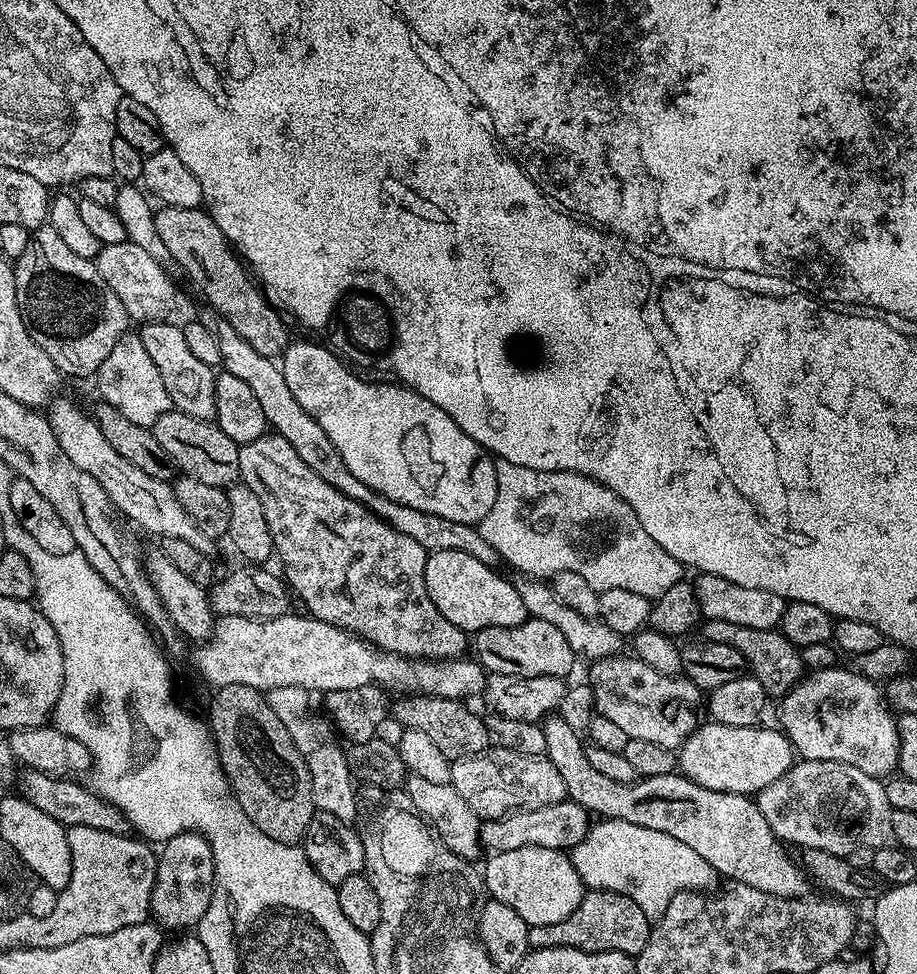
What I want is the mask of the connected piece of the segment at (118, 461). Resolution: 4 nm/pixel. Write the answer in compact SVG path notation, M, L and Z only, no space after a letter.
M56 398L51 401L46 415L50 426L54 430L54 438L58 438L58 446L62 446L62 452L78 470L86 470L102 490L106 490L113 509L125 521L133 520L144 532L149 532L152 536L157 536L161 541L166 538L183 538L190 542L190 546L198 546L198 550L211 553L214 548L213 540L198 526L194 526L194 518L182 510L182 502L178 502L175 487L167 480L150 478L150 474L138 470L138 466L133 466L131 462L126 462L110 442L106 442L102 430L98 430L95 419L88 416L80 408L75 408L68 400Z

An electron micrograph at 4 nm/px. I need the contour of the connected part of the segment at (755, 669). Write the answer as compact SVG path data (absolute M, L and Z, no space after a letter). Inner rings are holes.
M707 619L702 626L703 639L732 645L744 658L751 675L758 678L769 697L782 698L805 675L801 649L792 644L778 630L761 630L754 627L735 625L722 619Z

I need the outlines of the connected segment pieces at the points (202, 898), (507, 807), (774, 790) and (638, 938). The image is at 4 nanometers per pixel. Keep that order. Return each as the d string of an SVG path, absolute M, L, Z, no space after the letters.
M193 830L163 841L161 848L156 858L151 919L164 930L195 929L206 914L206 906L210 906L214 886L214 858L208 839Z
M489 746L477 756L455 757L451 765L452 788L458 790L466 806L484 820L497 820L522 808L550 806L554 802L562 802L568 795L562 774L558 774L554 762L550 762L547 755L518 754L514 750Z
M801 759L776 782L756 794L762 816L769 822L773 834L783 843L798 844L801 849L826 850L827 853L847 857L858 848L878 849L895 843L891 829L892 807L886 799L884 784L849 763L833 760Z
M585 891L580 905L562 922L531 926L528 946L533 948L581 948L587 952L621 952L633 958L640 955L652 933L652 924L642 914L638 902L630 902L617 892Z

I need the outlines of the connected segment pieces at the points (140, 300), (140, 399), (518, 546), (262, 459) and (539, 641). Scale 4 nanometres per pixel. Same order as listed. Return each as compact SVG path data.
M132 243L103 245L94 261L98 274L102 274L102 278L106 278L106 286L118 294L118 302L122 302L129 321L167 321L176 304L176 288L167 270L142 245Z
M129 330L110 350L106 362L96 371L94 377L96 388L100 391L99 399L103 403L114 406L122 418L135 422L137 426L151 428L162 414L173 411L170 394L166 394L166 385L162 382L162 374L158 374L158 366L150 359L146 346L142 346L142 338L135 331Z
M501 459L496 460L496 477L498 498L494 498L494 507L480 520L478 527L482 538L494 546L497 557L517 568L517 573L533 578L553 578L560 571L573 571L582 574L598 593L634 590L634 594L649 598L666 594L670 586L682 579L682 566L646 534L642 522L638 522L638 514L634 514L614 490L602 486L594 478L577 472L530 470Z
M269 430L262 438L254 438L254 442L241 444L238 450L238 470L240 471L240 480L246 486L250 486L250 490L254 490L254 494L258 494L258 498L262 502L262 510L266 510L266 522L270 526L272 546L278 560L280 556L281 566L284 567L283 579L294 593L295 599L297 596L308 607L305 608L307 615L327 624L345 628L348 632L353 632L355 636L361 636L369 644L374 644L377 648L399 656L418 660L455 660L463 657L467 653L464 652L467 648L469 651L469 633L454 626L454 622L450 622L446 618L446 614L442 614L442 610L438 610L438 606L434 606L434 602L430 602L430 594L426 594L424 575L426 574L428 552L422 546L418 546L418 542L414 542L414 538L410 538L406 534L398 534L398 530L391 528L385 520L378 518L366 506L362 506L358 502L354 502L354 498L346 498L346 494L334 490L334 486L330 486L330 482L326 482L326 478L318 478L318 474L314 474L314 470L310 470L310 466L306 466L306 462L302 462L302 458L298 458L294 446L290 446L290 442L286 442L286 438L282 438L277 432Z
M533 620L521 622L509 628L484 628L474 636L474 656L489 673L510 674L511 676L559 676L567 677L572 663L578 660L570 650L570 642L550 622Z

